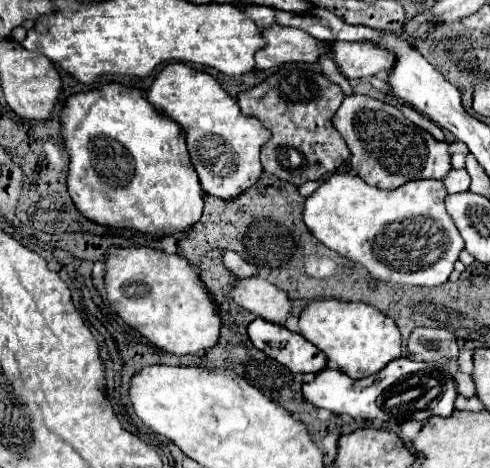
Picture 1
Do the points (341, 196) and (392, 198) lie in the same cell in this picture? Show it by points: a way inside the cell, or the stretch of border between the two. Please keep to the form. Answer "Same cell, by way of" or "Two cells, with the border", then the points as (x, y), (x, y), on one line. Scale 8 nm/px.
Same cell, by way of (352, 214)

